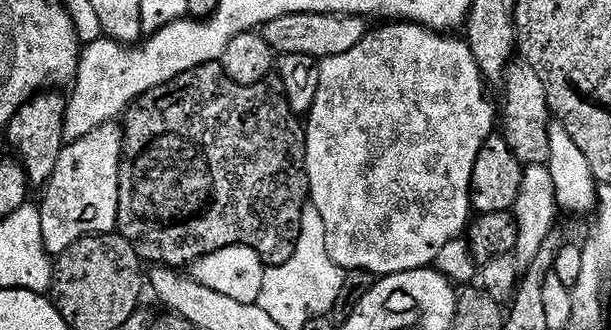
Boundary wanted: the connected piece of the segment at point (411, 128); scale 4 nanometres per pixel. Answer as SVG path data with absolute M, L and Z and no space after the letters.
M410 22L380 26L383 26L380 30L372 29L365 36L365 40L357 44L357 48L349 48L349 52L341 52L341 56L329 56L320 61L321 88L317 88L317 100L313 100L311 113L305 118L309 202L317 208L317 212L321 212L321 220L325 220L329 256L344 272L363 270L374 276L400 274L430 267L437 252L441 252L441 248L445 248L449 240L460 237L468 229L473 218L471 181L477 156L485 140L489 140L497 130L496 103L495 106L491 103L491 98L487 95L488 83L477 68L477 60L473 60L473 52L462 37L444 36Z

